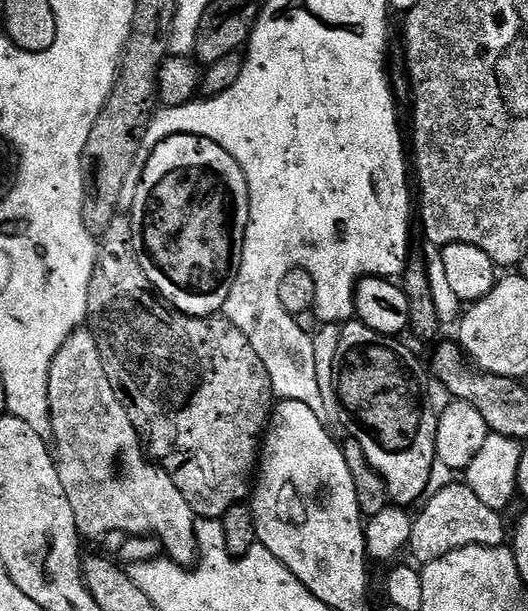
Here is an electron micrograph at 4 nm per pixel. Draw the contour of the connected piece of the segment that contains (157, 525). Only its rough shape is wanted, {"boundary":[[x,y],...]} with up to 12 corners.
{"boundary":[[93,333],[52,359],[52,452],[83,538],[199,560],[180,487],[148,456]]}

